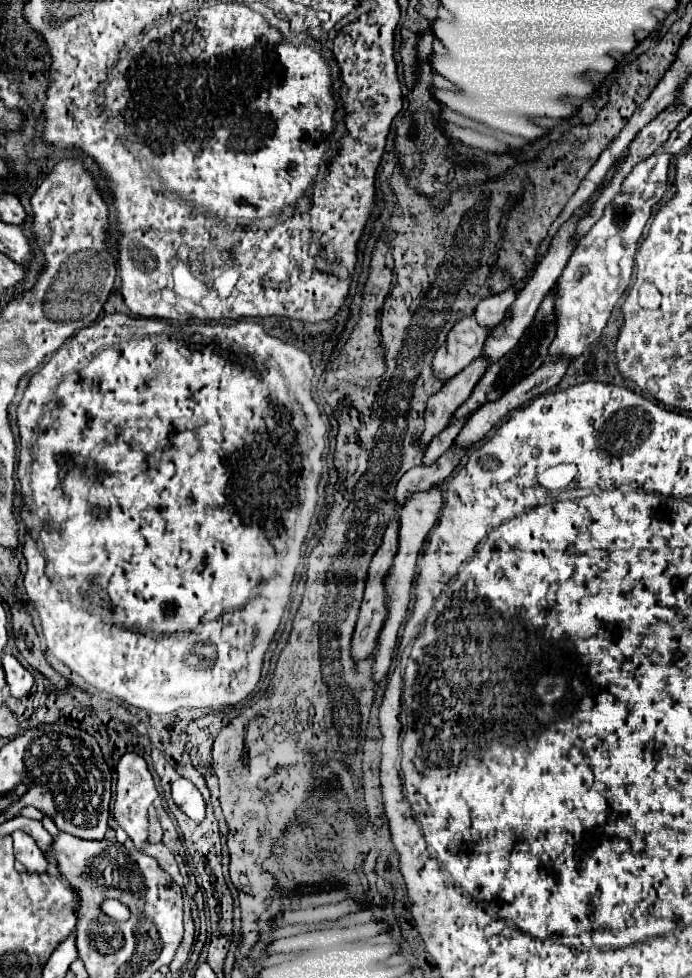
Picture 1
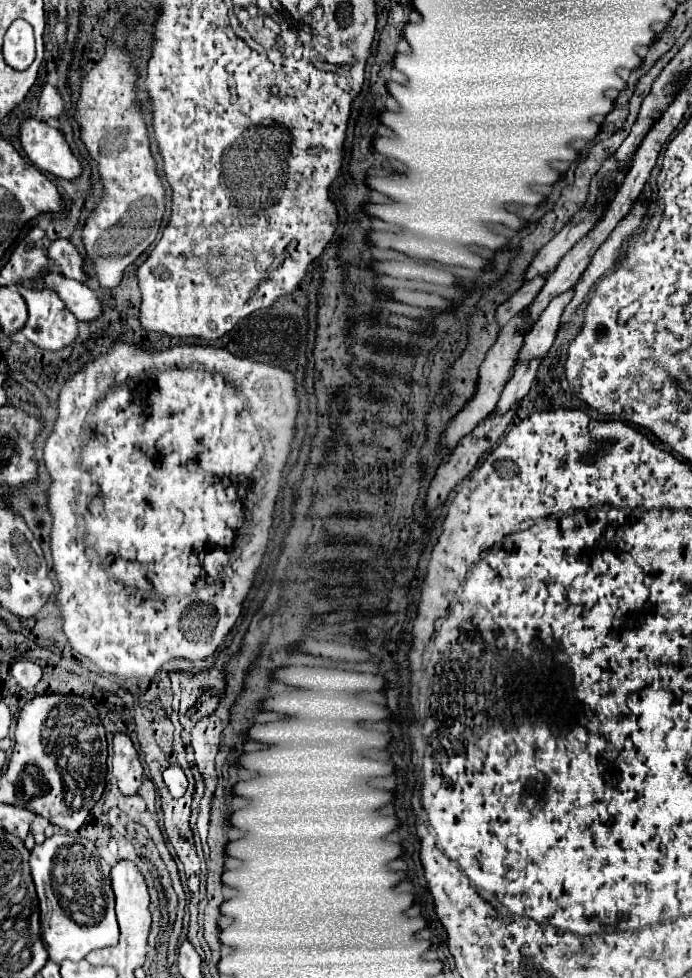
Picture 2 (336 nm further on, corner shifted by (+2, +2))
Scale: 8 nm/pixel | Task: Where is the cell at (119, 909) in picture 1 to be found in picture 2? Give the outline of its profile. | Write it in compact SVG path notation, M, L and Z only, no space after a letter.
M53 834L43 844L35 844L29 866L41 906L41 936L51 962L77 962L91 950L119 942L115 898L109 886L109 864L97 856L93 844L75 834Z

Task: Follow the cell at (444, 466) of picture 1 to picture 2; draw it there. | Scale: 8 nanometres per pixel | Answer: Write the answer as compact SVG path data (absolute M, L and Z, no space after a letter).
M539 360L519 362L519 364L515 366L513 376L511 376L511 380L505 384L505 390L501 392L501 398L499 398L497 406L495 406L495 410L491 412L491 416L503 416L503 414L507 414L515 404L519 404L519 402L527 396L531 384L533 384L533 380L535 380L537 366L539 366Z

